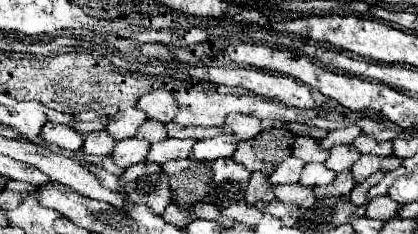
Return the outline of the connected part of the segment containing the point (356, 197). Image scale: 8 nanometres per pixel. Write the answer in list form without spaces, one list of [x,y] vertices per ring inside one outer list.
[[[374,173],[374,175],[370,175],[368,179],[364,179],[362,183],[358,183],[352,191],[350,191],[350,201],[354,203],[354,205],[366,205],[366,199],[368,199],[368,189],[372,187],[372,185],[376,185],[378,181],[382,181],[382,177],[384,177],[384,173]]]

